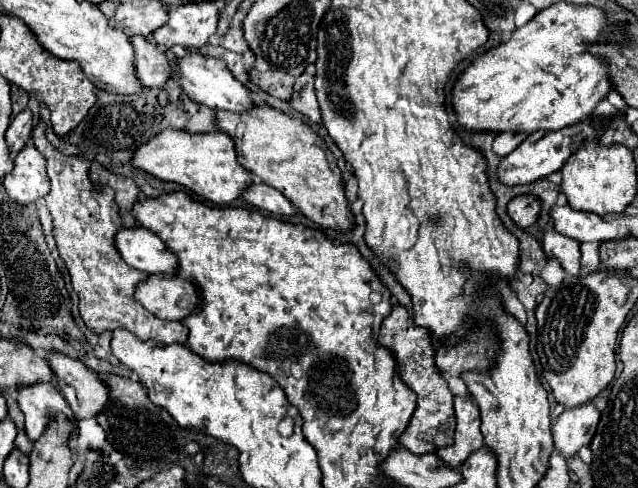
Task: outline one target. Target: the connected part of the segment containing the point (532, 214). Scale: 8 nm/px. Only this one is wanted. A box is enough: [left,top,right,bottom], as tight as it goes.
[507,195,541,229]

